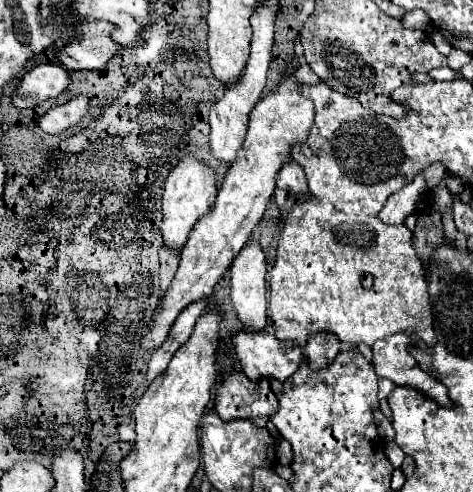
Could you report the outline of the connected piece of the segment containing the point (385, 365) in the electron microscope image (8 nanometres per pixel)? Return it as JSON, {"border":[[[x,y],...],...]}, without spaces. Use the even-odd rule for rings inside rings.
{"border":[[[393,334],[377,340],[375,346],[371,346],[375,374],[379,378],[389,378],[397,386],[411,386],[415,390],[421,390],[441,406],[451,406],[447,388],[439,380],[423,372],[415,358],[407,352],[411,344],[415,344],[415,340],[409,338],[409,334]]]}

